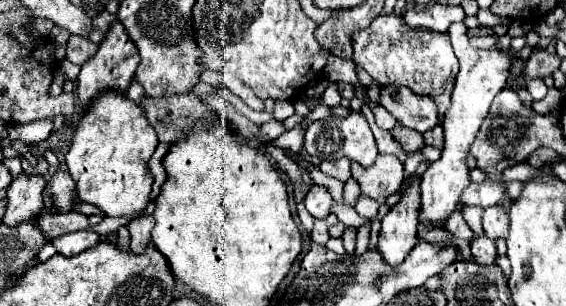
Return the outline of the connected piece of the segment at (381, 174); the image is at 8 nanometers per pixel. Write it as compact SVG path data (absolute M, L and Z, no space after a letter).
M378 155L370 167L352 163L352 177L362 187L362 195L380 199L400 191L404 181L404 167L394 155Z

